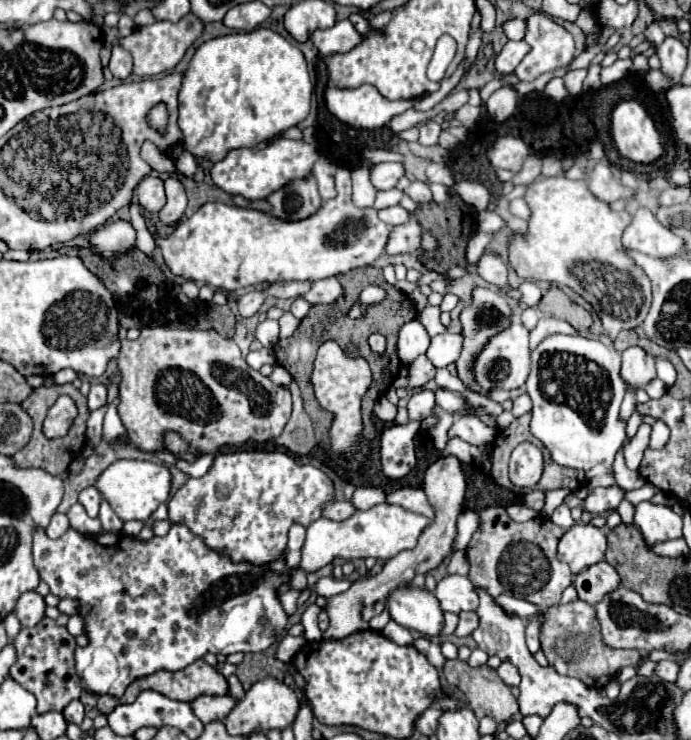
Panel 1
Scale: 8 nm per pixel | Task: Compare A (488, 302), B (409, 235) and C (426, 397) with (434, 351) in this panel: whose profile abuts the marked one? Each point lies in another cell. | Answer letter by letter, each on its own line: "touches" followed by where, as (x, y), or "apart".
A: touches (461, 348)
B: apart
C: apart

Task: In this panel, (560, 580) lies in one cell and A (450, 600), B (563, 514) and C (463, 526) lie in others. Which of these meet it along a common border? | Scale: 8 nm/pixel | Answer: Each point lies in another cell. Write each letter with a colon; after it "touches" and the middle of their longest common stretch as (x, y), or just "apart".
A: touches (471, 582)
B: touches (556, 524)
C: touches (474, 531)

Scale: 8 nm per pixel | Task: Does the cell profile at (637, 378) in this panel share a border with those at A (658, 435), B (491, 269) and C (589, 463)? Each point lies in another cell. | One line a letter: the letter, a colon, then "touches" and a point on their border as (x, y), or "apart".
A: apart
B: apart
C: touches (620, 372)

